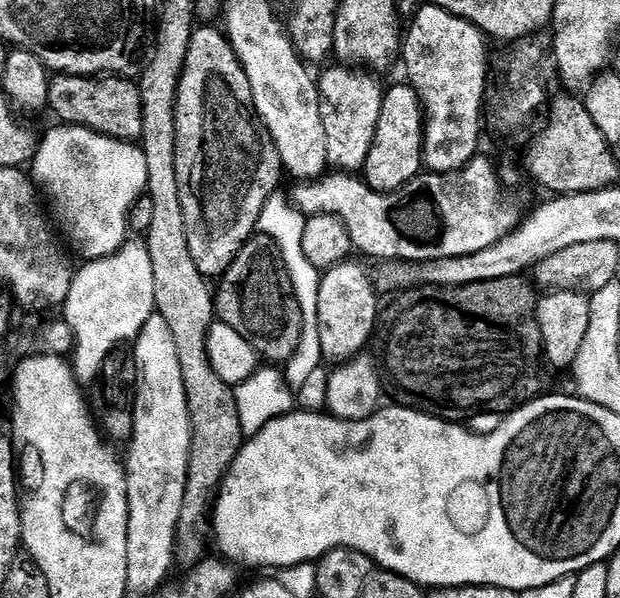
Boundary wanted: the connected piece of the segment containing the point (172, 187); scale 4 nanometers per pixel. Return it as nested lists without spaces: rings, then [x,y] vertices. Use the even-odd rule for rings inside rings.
[[[158,27],[156,44],[152,47],[152,56],[148,59],[148,68],[144,76],[138,79],[140,96],[142,97],[142,150],[148,166],[147,198],[152,198],[152,224],[148,227],[146,246],[150,253],[150,261],[154,265],[154,289],[156,290],[156,311],[170,325],[170,333],[174,337],[174,349],[178,351],[178,363],[182,365],[182,385],[186,385],[186,405],[192,422],[192,448],[188,462],[188,480],[186,481],[186,497],[182,501],[182,513],[176,526],[176,546],[179,554],[200,557],[204,551],[204,531],[210,527],[210,508],[214,496],[224,481],[225,475],[236,454],[240,452],[246,436],[239,423],[236,392],[229,384],[214,373],[212,362],[208,356],[208,331],[217,318],[213,288],[208,288],[209,280],[194,265],[194,257],[188,244],[188,230],[184,224],[184,206],[180,200],[180,186],[176,176],[176,94],[180,84],[180,74],[186,65],[186,53],[190,49],[194,27]]]

